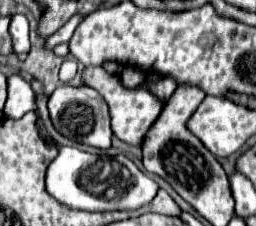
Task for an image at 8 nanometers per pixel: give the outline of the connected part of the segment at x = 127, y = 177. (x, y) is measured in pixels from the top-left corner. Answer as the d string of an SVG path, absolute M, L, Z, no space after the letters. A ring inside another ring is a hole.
M62 146L46 170L46 192L74 210L136 210L148 204L156 196L156 190L158 184L124 154L96 156L74 146Z

